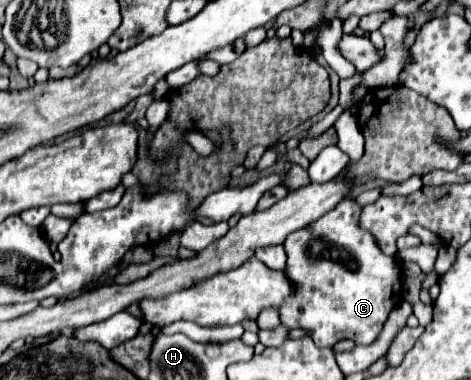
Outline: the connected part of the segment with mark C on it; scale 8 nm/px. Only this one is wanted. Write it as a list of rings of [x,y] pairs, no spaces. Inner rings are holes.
[[[345,198],[307,228],[291,232],[283,244],[287,252],[285,272],[295,282],[297,292],[281,304],[281,324],[309,330],[321,348],[331,348],[343,338],[351,338],[355,344],[373,344],[403,296],[399,260],[379,252],[375,236],[359,228],[361,210],[363,206],[355,198]],[[313,240],[323,240],[325,246],[319,250]]]

